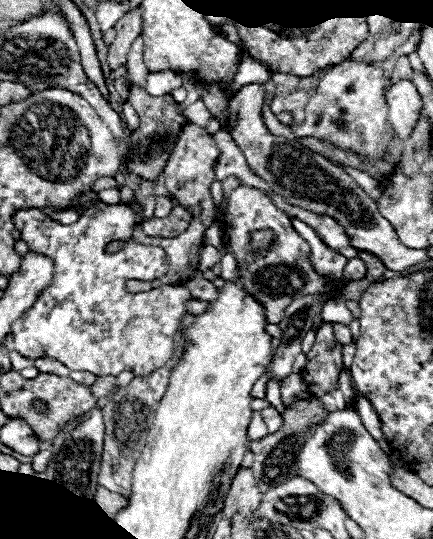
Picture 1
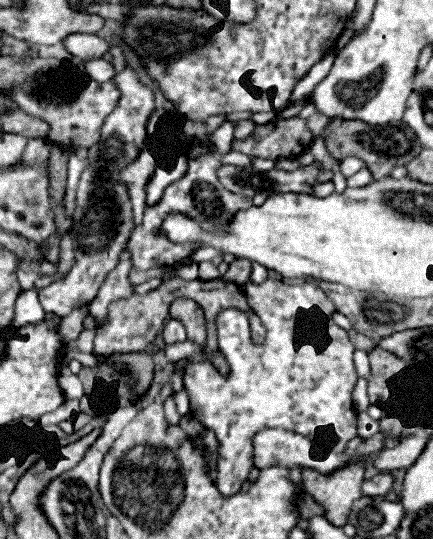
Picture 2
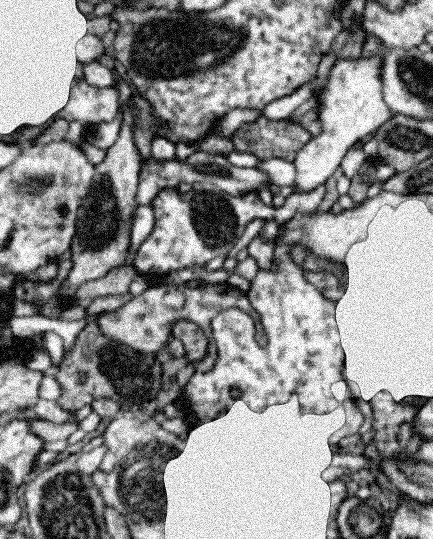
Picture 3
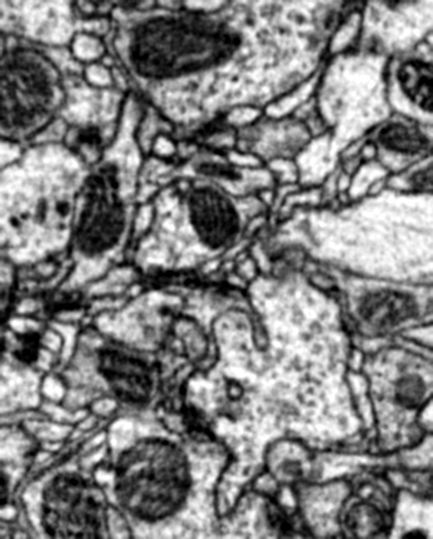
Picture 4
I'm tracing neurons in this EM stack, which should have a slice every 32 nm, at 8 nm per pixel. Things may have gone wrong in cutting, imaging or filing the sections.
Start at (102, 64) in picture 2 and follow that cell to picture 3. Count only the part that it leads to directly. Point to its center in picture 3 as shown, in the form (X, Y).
(101, 77)

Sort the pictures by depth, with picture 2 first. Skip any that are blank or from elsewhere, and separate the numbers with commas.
2, 1, 4, 3

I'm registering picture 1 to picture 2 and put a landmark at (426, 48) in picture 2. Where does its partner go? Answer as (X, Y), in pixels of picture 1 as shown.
(358, 532)

